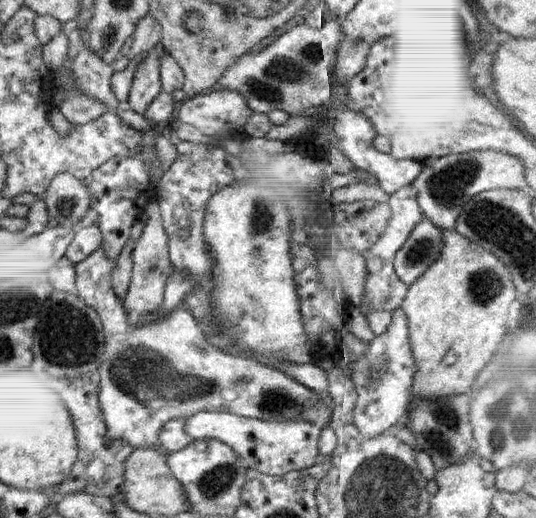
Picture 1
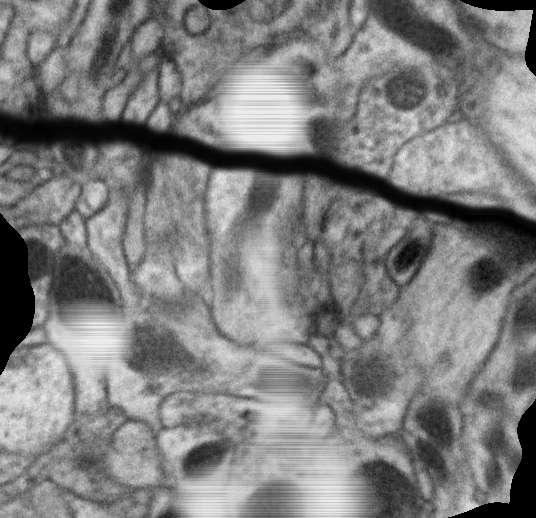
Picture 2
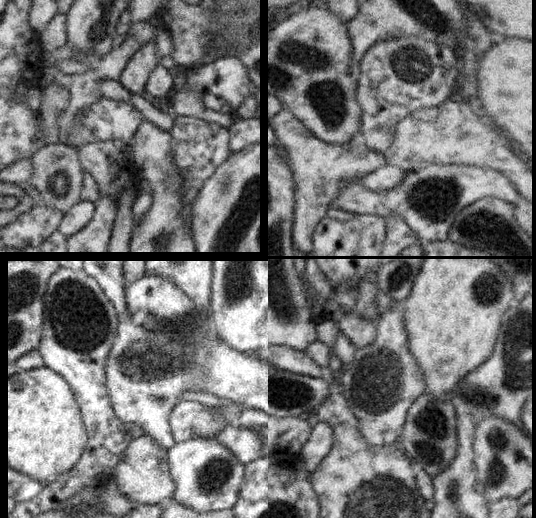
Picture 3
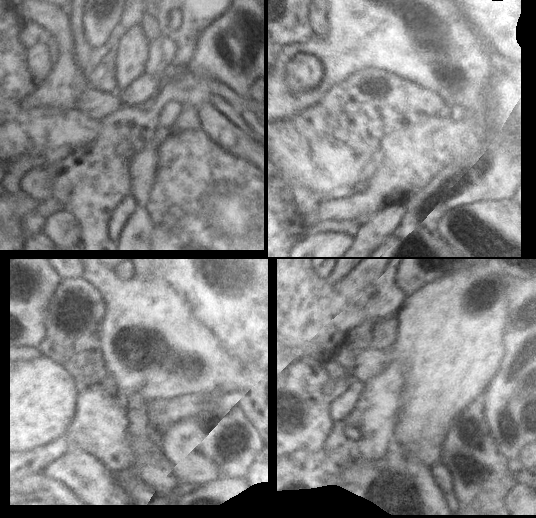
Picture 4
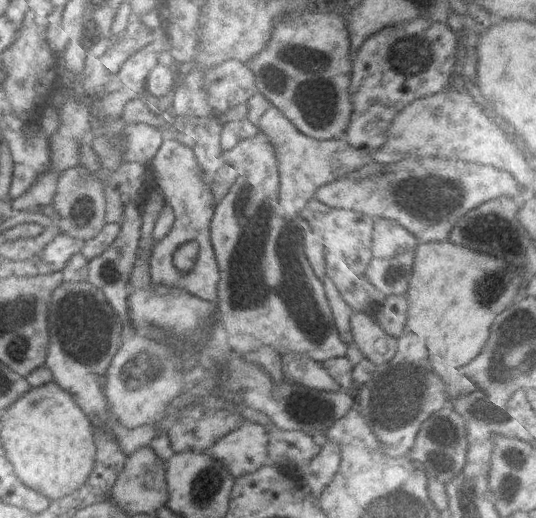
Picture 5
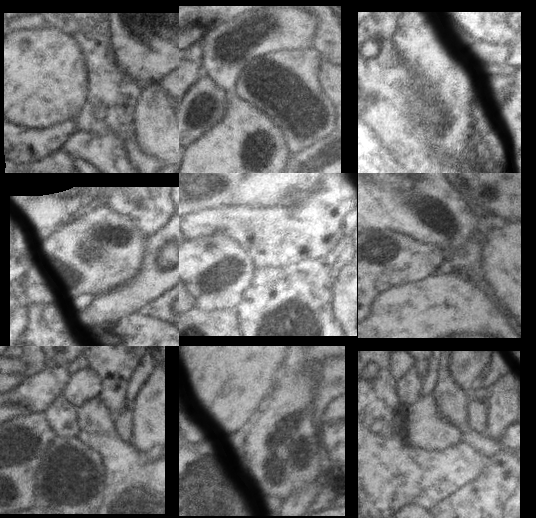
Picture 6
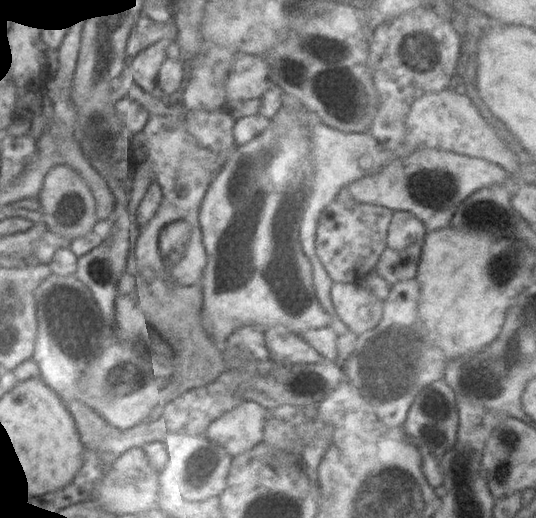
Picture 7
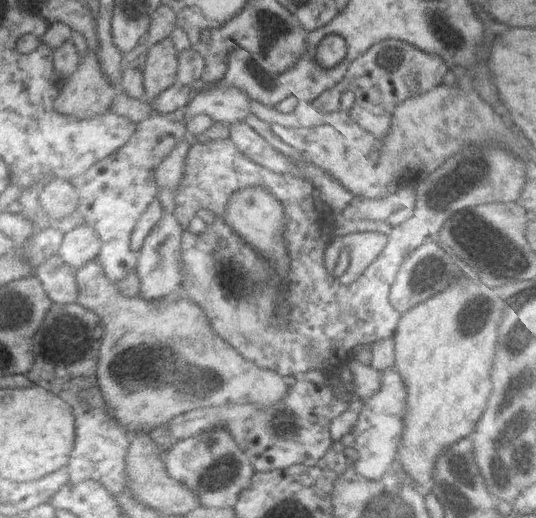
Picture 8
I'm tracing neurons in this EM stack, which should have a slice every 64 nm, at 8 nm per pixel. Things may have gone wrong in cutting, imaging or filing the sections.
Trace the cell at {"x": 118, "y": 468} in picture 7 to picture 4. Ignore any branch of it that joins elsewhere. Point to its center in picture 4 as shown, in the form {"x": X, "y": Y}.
{"x": 191, "y": 466}

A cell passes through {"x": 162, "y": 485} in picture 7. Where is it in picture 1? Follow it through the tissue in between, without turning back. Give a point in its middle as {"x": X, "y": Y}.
{"x": 215, "y": 477}

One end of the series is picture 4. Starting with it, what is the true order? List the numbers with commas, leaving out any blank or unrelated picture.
4, 8, 6, 1, 2, 3, 5, 7

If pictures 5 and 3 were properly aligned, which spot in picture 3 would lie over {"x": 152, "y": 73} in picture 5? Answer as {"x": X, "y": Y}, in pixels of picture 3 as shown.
{"x": 154, "y": 73}

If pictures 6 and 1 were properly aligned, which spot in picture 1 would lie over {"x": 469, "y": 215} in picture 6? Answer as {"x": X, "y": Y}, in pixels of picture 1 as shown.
{"x": 485, "y": 33}

